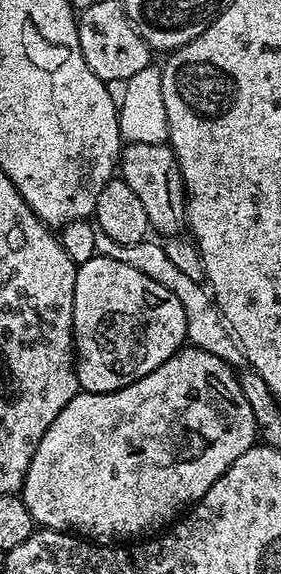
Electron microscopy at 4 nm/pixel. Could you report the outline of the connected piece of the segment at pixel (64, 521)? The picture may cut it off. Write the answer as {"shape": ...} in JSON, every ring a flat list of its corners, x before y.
{"shape":[[186,345,176,350,166,362,159,364,155,372,147,372,147,376,143,376,138,382,127,384,127,388,119,388,110,394,77,393,67,404,67,408,63,408,63,412,55,416,51,428,43,432,43,440,39,440,35,456,31,456,31,468,27,468,27,476,25,483,21,485,19,497,24,500,27,512,31,512,38,527,72,532,94,544,125,544,130,540,140,539,142,535,149,536,168,527,182,511,196,504,211,488,211,484,215,484,215,480,219,480,219,476,223,476,223,472,227,472,227,468,231,468,231,464,235,464,235,460,239,460,239,456,243,456,247,448,254,446,258,438,259,427,255,412,251,412,251,404,247,404,247,396,234,367,219,360,219,356,211,356,211,352,203,352,199,348]]}

